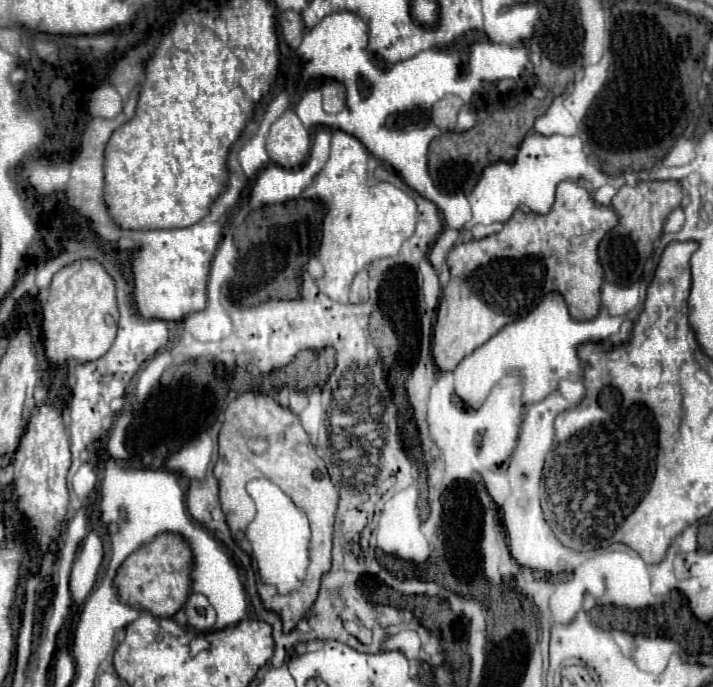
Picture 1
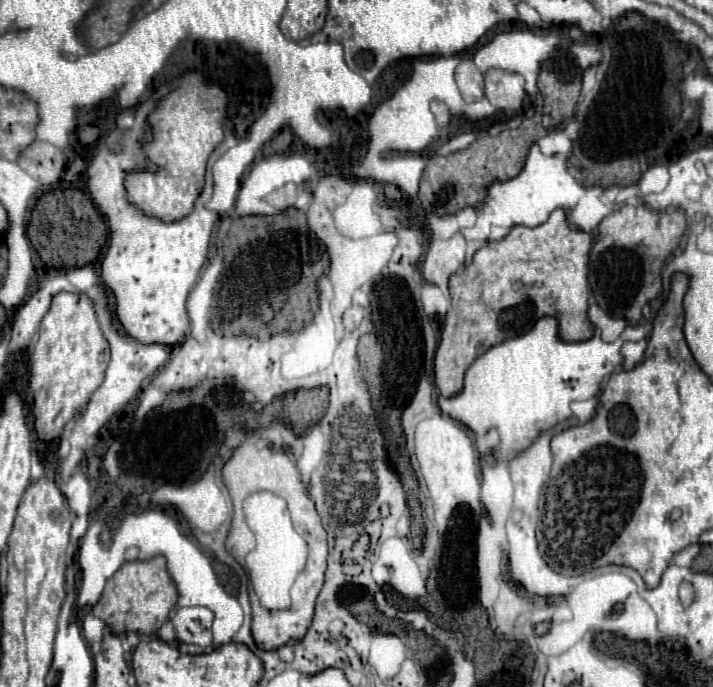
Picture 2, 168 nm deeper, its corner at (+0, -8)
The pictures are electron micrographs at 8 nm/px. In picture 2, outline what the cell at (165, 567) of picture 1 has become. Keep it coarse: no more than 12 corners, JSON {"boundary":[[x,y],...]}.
{"boundary":[[163,556],[125,562],[95,606],[115,634],[151,636],[177,604]]}

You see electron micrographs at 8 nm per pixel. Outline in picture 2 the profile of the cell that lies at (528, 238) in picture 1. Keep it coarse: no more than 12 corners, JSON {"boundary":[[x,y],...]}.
{"boundary":[[557,208],[449,278],[443,396],[491,346],[555,316],[589,340],[593,234]]}

